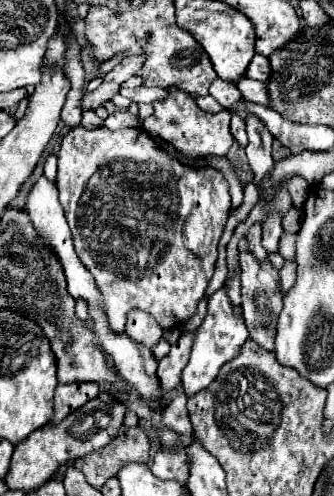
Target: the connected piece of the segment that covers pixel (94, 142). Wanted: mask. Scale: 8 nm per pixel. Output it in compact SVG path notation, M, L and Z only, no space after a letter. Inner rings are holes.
M74 127L70 129L60 143L60 151L58 151L58 177L56 177L56 187L60 191L60 203L64 207L68 225L72 229L72 239L74 239L74 249L80 257L80 261L88 267L88 271L94 275L102 295L104 295L104 303L106 303L106 311L108 311L108 319L110 319L110 327L116 333L124 331L124 323L126 323L126 313L130 309L142 309L146 313L150 313L158 325L162 329L172 329L178 327L182 321L188 321L198 307L198 301L204 297L206 287L212 279L214 273L214 263L216 263L216 247L218 241L210 241L210 245L204 241L214 233L222 233L224 223L228 219L230 213L230 193L228 193L228 183L224 179L224 175L214 169L214 167L190 167L180 163L178 159L172 159L166 151L162 151L160 147L154 145L154 139L146 133L146 131L138 131L138 129L120 129L120 131L110 131L106 127L96 127L96 129L86 129L86 127ZM186 243L190 245L190 249L206 249L206 253L192 253Z

